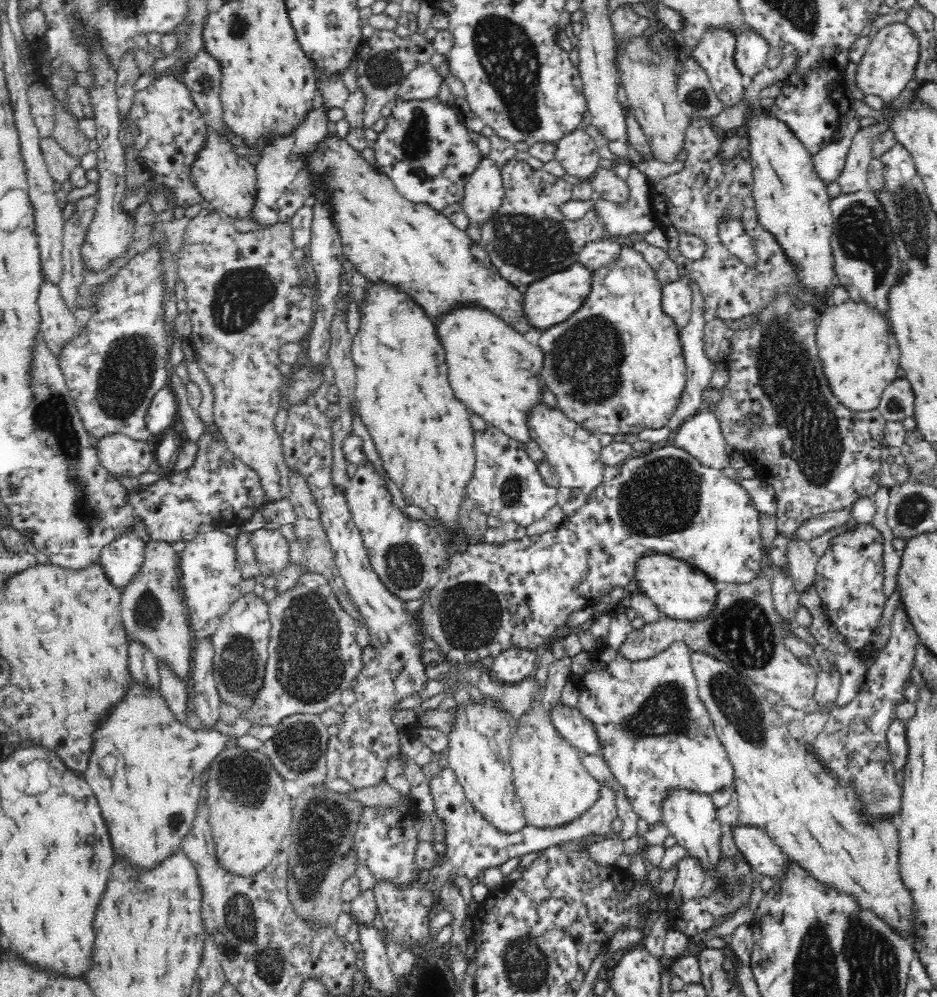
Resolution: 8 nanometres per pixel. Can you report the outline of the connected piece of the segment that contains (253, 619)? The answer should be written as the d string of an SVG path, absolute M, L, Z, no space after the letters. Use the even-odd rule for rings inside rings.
M253 592L246 593L220 618L220 624L212 635L215 681L220 700L236 705L241 711L245 711L251 705L253 696L264 678L265 662L269 655L268 636L272 630L267 610L268 604L262 597Z

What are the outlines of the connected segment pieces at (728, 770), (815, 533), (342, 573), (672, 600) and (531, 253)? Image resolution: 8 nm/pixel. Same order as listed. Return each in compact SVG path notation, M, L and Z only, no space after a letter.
M676 641L652 658L631 661L620 649L606 645L595 654L590 676L578 679L569 691L581 713L596 727L611 779L624 787L649 834L659 834L661 800L674 787L712 795L724 788L733 790L736 782L735 767L700 699L691 663L693 652L688 643Z
M852 507L822 514L820 517L812 518L798 529L798 532L795 533L796 537L802 537L802 539L806 539L806 542L814 544L823 539L826 534L833 533L836 526L846 524L852 516Z
M304 402L298 403L297 405L290 404L290 407L288 407L287 409L287 422L285 430L281 433L281 438L282 446L284 447L284 458L288 463L288 467L290 467L290 470L294 469L298 471L298 473L302 473L302 475L304 475L304 479L306 479L307 484L313 491L313 496L315 497L317 506L321 511L321 520L323 526L325 527L328 540L330 541L332 551L335 555L335 564L338 571L337 578L341 579L345 584L345 589L348 591L349 597L351 598L353 604L356 605L357 612L359 612L359 615L362 618L362 623L368 628L368 632L370 633L370 640L368 640L368 644L366 644L366 646L364 646L364 649L362 649L363 665L361 666L359 674L356 675L356 678L351 682L351 687L353 688L355 694L355 701L351 706L346 707L346 710L342 717L342 722L339 726L339 732L335 737L330 737L330 740L328 740L328 750L326 752L326 765L328 773L327 778L344 779L348 784L348 788L350 787L354 789L361 789L364 787L377 785L379 782L387 779L394 778L396 780L399 780L400 777L393 777L391 774L386 772L392 760L398 760L398 762L402 762L403 767L406 767L406 764L408 764L408 757L404 752L402 752L402 746L400 746L400 742L402 742L402 738L406 738L406 735L410 736L409 729L398 728L398 726L394 724L394 718L396 718L396 714L400 712L400 706L398 706L398 704L400 704L400 702L402 702L404 698L409 701L409 699L414 698L415 696L418 696L418 694L420 694L424 701L426 697L427 684L430 678L428 678L428 673L426 673L426 663L424 663L424 646L422 646L422 644L424 644L424 640L426 640L426 638L429 638L429 636L425 634L425 626L423 626L423 620L421 620L419 612L417 612L416 614L412 614L412 612L410 612L410 610L406 608L406 601L404 599L398 598L398 596L390 592L390 590L386 588L386 585L380 580L380 577L377 576L376 571L372 569L371 563L369 562L368 552L365 548L365 544L363 543L363 538L361 536L360 530L356 527L356 525L354 525L354 522L352 521L352 516L348 511L345 494L340 493L340 491L338 491L338 488L332 485L331 422L332 421L330 420L330 418L324 413L322 405L306 405Z
M660 554L649 555L640 560L635 578L637 591L650 597L665 618L676 621L708 621L712 610L716 608L718 590L721 586L706 571Z
M508 160L501 169L505 193L500 206L483 223L479 224L480 240L486 244L485 249L490 255L500 275L522 289L532 282L547 277L555 272L562 272L578 261L579 252L588 244L602 240L608 236L601 218L590 210L590 218L572 220L564 217L560 206L572 200L572 184L562 177L554 176L544 169L534 170L522 160Z

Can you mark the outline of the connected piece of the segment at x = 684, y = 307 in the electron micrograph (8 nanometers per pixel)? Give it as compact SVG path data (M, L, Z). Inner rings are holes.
M680 276L663 286L662 309L674 317L680 330L688 322L695 303L697 302L692 300L692 288L688 286L688 278Z

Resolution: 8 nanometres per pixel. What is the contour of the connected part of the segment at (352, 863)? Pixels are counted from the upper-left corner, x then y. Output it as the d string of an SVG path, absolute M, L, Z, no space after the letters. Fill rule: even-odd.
M318 783L314 786L294 789L294 802L296 806L293 809L293 819L289 828L291 845L287 849L289 855L288 897L295 906L296 913L302 917L308 917L308 922L312 923L312 926L334 925L342 912L342 886L360 868L354 834L360 824L362 812L368 807L360 799L348 798L346 792L334 792Z

